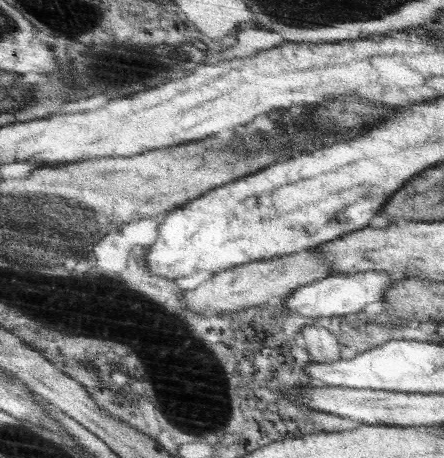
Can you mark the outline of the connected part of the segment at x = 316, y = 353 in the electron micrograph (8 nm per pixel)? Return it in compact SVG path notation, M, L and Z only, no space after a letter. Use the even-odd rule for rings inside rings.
M304 326L299 340L316 363L330 364L341 359L340 345L323 326Z

